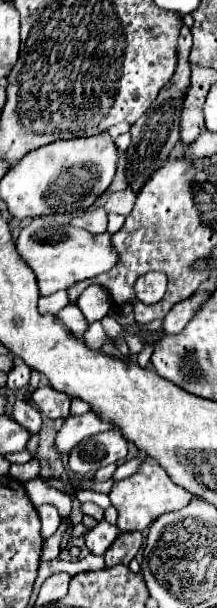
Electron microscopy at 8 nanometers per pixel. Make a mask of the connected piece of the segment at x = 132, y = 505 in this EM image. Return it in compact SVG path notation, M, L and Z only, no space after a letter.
M145 459L137 473L133 473L131 477L119 481L113 485L111 489L111 501L113 507L119 511L119 521L117 527L121 531L143 531L147 529L157 517L161 517L163 513L171 513L171 511L179 511L183 509L189 501L191 501L191 493L185 491L183 487L177 487L167 475L165 469L159 467L159 463L153 463L153 459Z

